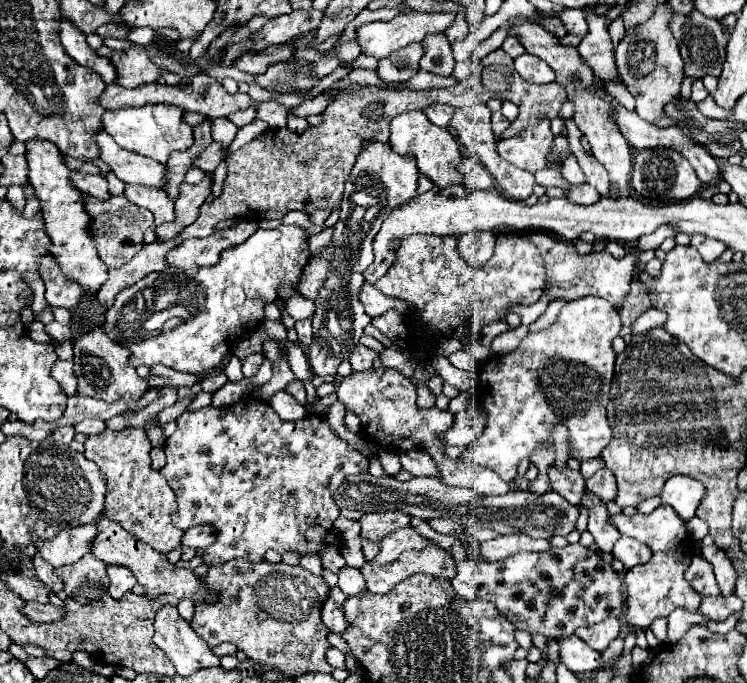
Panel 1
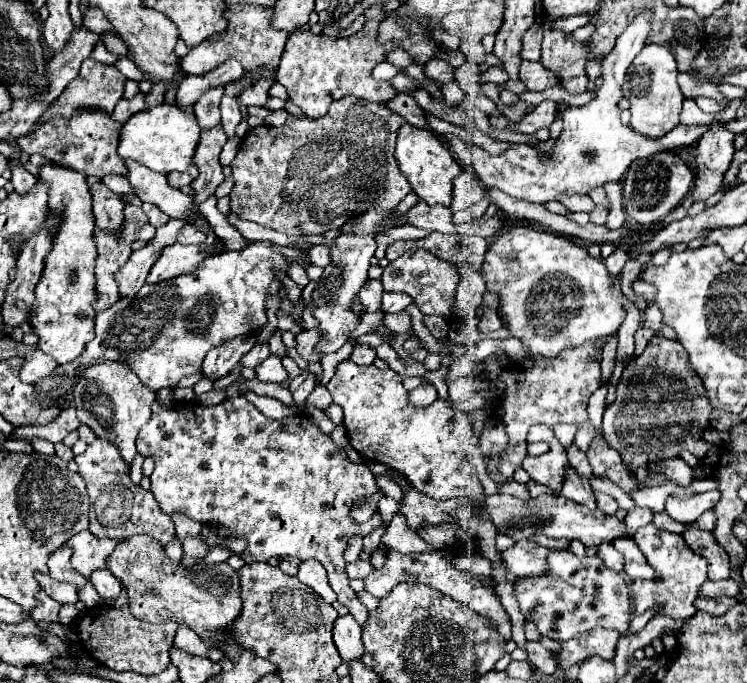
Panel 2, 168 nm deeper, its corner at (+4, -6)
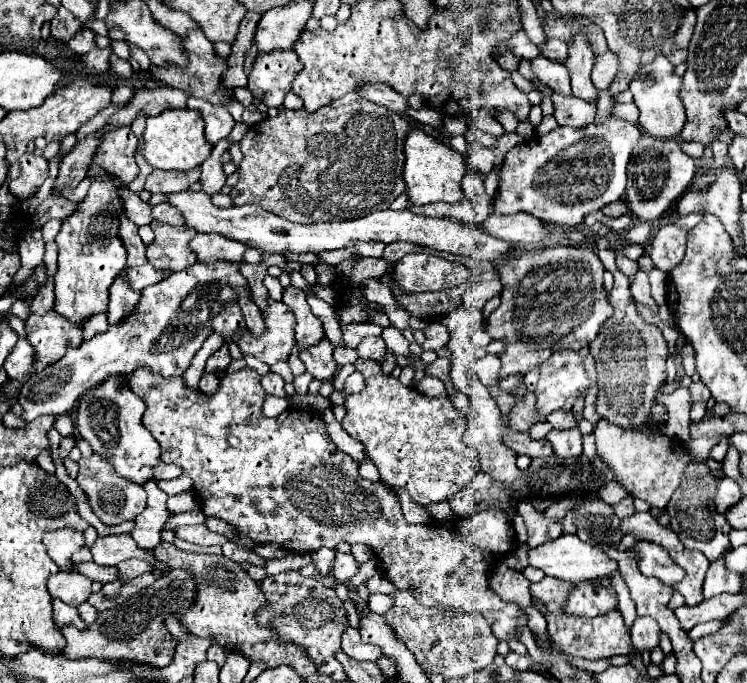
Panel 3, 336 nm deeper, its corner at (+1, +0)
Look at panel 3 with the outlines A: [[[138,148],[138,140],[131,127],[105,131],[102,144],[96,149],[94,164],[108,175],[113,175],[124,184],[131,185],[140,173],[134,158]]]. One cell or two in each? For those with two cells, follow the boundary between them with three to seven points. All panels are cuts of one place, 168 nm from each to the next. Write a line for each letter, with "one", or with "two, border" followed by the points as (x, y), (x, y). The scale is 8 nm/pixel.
A: one

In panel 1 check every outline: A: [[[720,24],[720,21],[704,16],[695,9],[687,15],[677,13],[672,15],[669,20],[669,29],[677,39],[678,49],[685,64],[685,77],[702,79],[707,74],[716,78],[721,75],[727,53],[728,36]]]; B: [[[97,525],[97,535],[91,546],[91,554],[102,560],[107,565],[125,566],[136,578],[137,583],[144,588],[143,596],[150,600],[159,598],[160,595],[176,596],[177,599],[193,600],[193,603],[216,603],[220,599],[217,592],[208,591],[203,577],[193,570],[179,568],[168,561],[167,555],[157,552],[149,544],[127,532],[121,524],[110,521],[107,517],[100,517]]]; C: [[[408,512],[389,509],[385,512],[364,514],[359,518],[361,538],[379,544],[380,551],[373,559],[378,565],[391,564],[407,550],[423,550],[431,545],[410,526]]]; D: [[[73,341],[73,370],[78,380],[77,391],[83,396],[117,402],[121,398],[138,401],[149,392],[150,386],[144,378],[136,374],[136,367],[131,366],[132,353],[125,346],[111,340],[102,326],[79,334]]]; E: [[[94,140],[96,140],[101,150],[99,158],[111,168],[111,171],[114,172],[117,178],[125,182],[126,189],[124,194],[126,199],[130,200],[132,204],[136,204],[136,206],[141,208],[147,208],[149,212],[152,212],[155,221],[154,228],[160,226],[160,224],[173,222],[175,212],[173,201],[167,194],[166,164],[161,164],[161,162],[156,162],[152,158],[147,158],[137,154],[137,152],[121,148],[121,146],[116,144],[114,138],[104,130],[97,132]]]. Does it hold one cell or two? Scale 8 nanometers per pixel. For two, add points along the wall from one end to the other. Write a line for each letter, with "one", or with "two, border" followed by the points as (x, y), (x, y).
A: one
B: one
C: two, border (409, 526), (397, 527), (388, 533), (379, 542), (379, 545)
D: one
E: two, border (126, 185), (128, 183), (140, 184), (142, 186), (157, 187), (166, 191)

